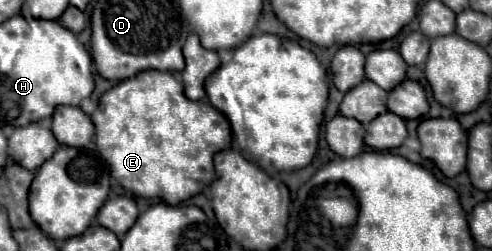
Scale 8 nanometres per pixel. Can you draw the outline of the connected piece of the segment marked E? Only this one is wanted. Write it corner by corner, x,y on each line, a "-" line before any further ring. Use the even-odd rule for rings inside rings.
143,71
105,91
91,119
95,125
97,151
111,165
111,177
137,197
163,199
169,205
179,205
181,201
201,193
201,189
215,177
213,155
231,145
229,119
205,101
187,99
183,83
163,71

